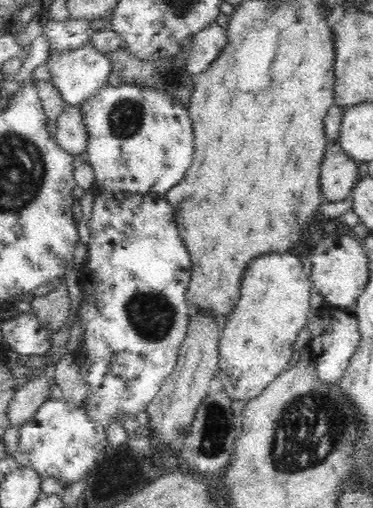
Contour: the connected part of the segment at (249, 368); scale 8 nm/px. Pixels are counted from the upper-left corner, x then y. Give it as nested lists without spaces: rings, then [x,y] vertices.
[[[299,251],[264,254],[250,260],[244,271],[240,298],[221,323],[218,373],[232,400],[258,396],[285,370],[292,358],[298,332],[304,328],[310,307],[308,274],[303,270]]]

